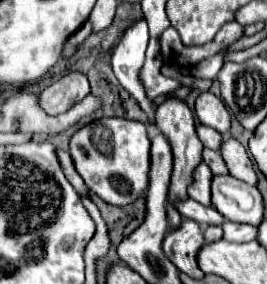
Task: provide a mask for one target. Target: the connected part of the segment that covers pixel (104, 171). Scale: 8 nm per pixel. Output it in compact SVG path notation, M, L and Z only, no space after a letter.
M101 118L75 132L69 146L79 176L85 180L89 190L103 198L107 204L127 206L145 194L149 186L151 140L143 122L125 118Z

